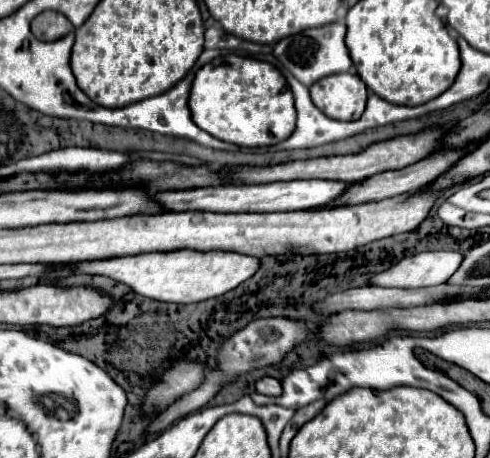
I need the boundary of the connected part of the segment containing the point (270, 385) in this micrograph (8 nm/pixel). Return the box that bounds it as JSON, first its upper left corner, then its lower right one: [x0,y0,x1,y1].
[256,377,282,395]

